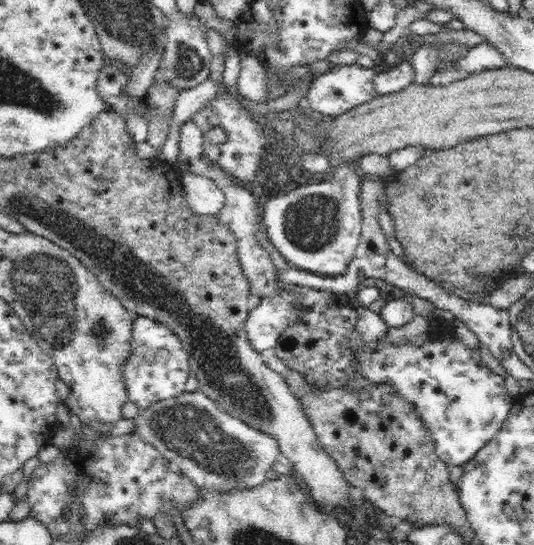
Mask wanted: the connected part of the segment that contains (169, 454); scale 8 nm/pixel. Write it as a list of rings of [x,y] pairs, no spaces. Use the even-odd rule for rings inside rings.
[[[197,389],[193,393],[183,393],[175,399],[155,403],[147,411],[139,411],[137,417],[133,417],[135,427],[135,439],[141,439],[143,445],[151,445],[155,451],[159,451],[171,469],[177,469],[185,479],[189,479],[195,487],[221,487],[223,491],[229,491],[233,487],[257,487],[267,481],[267,473],[275,469],[277,457],[279,457],[279,445],[275,439],[271,439],[265,433],[255,431],[253,427],[245,425],[243,421],[231,417],[229,413],[223,413],[217,409],[213,399],[205,395],[203,389]]]

